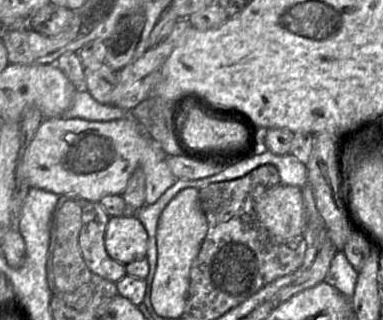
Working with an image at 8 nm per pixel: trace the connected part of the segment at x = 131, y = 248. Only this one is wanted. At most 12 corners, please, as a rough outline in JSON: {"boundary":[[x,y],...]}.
{"boundary":[[134,215],[110,217],[105,249],[128,265],[142,260],[148,234]]}

